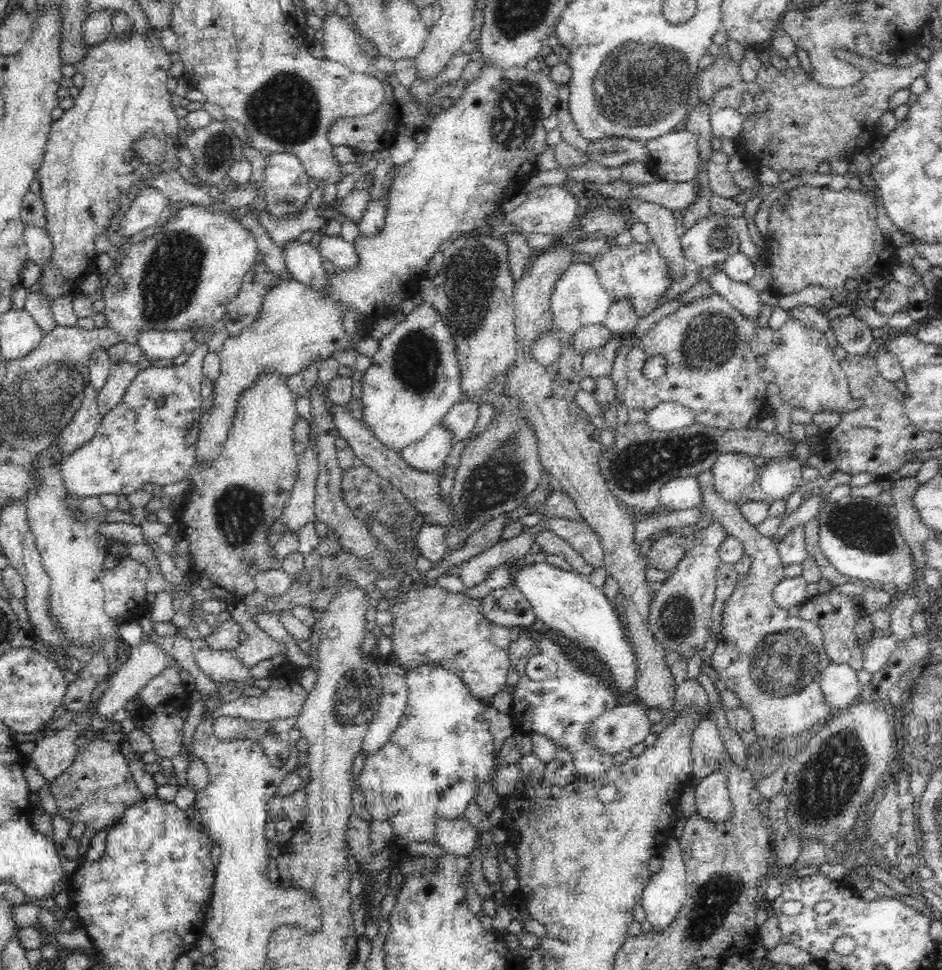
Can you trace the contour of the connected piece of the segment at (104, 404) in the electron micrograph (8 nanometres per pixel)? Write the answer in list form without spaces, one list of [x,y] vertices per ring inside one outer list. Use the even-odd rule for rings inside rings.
[[[124,361],[111,365],[108,381],[97,396],[101,418],[106,417],[112,408],[116,408],[139,372],[140,370],[136,366]]]

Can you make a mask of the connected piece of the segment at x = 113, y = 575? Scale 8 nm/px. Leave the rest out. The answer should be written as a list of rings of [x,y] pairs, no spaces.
[[[124,556],[112,570],[102,569],[98,576],[106,592],[105,611],[112,620],[127,623],[148,614],[146,580],[150,572],[142,562]]]

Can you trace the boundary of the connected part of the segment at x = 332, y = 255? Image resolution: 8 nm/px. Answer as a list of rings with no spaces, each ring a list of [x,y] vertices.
[[[324,235],[318,248],[323,259],[330,260],[335,268],[352,271],[357,268],[359,257],[355,247],[340,235]]]

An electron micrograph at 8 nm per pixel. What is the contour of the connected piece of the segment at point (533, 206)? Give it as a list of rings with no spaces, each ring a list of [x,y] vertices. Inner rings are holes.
[[[543,185],[527,194],[526,201],[518,208],[511,212],[504,212],[503,217],[505,223],[520,227],[526,234],[550,234],[556,237],[575,228],[574,222],[578,218],[576,210],[578,210],[578,204],[575,193],[567,192],[560,185]]]

